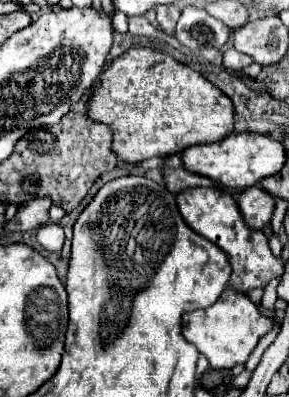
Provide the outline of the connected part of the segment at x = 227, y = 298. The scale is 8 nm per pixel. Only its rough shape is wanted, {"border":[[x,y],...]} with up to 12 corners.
{"border":[[239,288],[183,314],[211,368],[245,364],[273,322]]}

